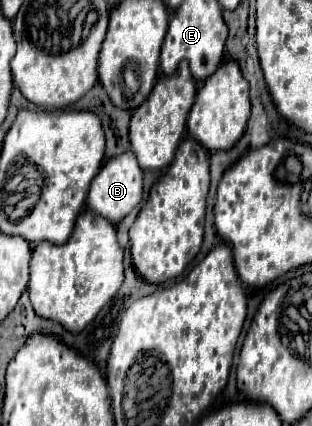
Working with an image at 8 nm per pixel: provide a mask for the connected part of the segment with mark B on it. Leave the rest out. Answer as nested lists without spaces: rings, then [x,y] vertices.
[[[126,151],[106,161],[106,165],[92,181],[86,203],[94,213],[102,215],[104,219],[116,225],[120,219],[124,219],[124,215],[128,215],[140,203],[140,199],[142,199],[142,169],[136,163],[136,155],[132,155],[132,151]]]

